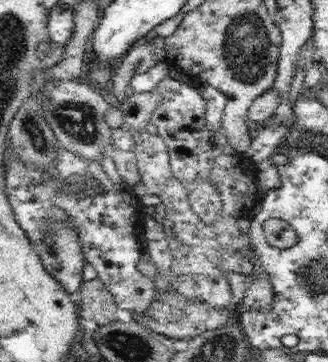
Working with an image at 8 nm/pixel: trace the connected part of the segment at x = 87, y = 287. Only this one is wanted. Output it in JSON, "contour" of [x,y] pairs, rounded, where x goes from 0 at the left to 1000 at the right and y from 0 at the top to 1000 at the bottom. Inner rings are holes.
{"contour":[[[308,771],[253,776],[244,787],[247,845],[241,867],[265,884],[296,890],[299,901],[320,901],[354,884],[354,840],[345,815],[308,782]]]}

